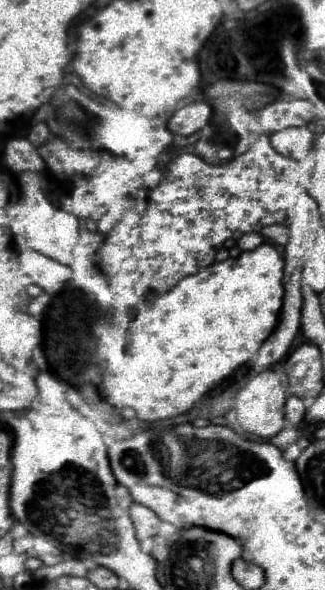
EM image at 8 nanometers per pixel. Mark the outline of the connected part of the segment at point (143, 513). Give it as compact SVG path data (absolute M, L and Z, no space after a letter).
M133 503L131 509L131 519L135 523L135 531L137 531L137 539L143 541L143 539L149 539L149 537L155 537L159 533L159 525L161 525L161 519L145 505L139 505L139 503Z

